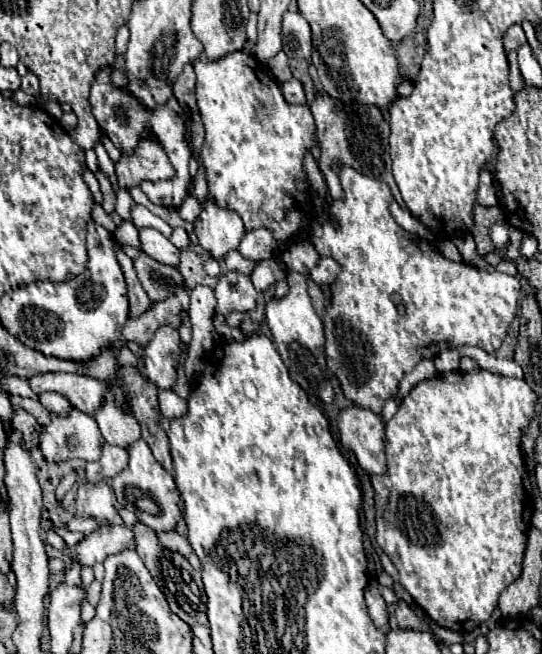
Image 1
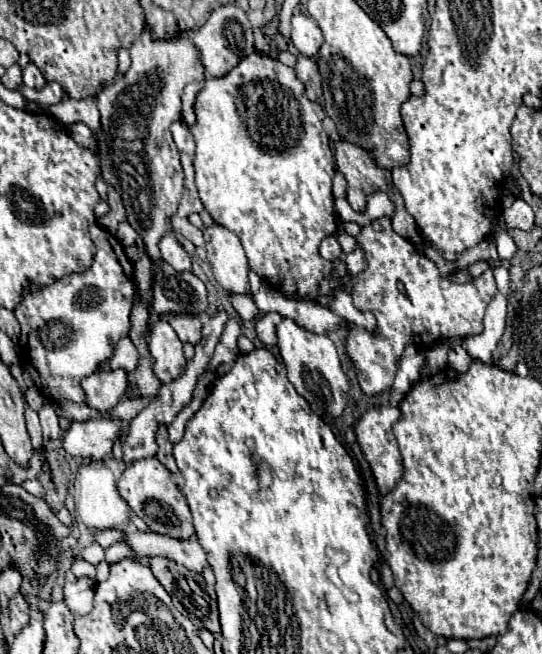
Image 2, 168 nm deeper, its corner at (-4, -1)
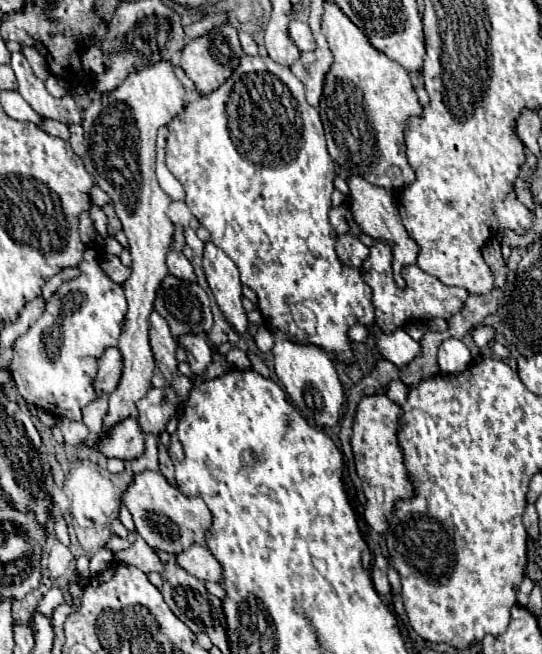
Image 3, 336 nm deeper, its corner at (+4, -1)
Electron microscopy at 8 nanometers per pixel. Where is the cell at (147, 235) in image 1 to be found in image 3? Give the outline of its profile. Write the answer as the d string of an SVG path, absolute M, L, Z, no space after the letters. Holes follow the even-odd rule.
M170 250L168 252L168 258L166 258L166 264L168 264L168 272L180 280L186 280L186 282L196 282L196 274L194 274L194 268L190 264L190 260L182 254L182 252L176 252L176 250Z

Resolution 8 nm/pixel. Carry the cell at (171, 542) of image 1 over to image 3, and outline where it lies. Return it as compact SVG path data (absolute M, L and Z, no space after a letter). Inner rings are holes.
M194 544L188 550L184 550L182 554L178 554L176 560L188 574L196 576L198 580L220 582L220 578L222 578L220 562L216 562L216 558L212 556L212 552L206 546Z

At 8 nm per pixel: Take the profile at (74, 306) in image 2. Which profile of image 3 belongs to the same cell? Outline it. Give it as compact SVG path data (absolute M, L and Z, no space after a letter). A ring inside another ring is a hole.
M86 248L84 260L80 262L80 276L70 282L64 282L54 292L54 296L48 300L48 306L46 306L42 318L24 336L20 336L14 342L14 358L8 366L8 370L16 382L20 396L26 402L30 402L54 416L82 422L82 408L86 404L90 404L92 400L96 400L96 390L92 386L92 378L96 378L98 358L104 354L104 350L108 346L118 344L124 316L126 316L126 298L124 298L122 286L114 284L100 270L98 252L94 248Z

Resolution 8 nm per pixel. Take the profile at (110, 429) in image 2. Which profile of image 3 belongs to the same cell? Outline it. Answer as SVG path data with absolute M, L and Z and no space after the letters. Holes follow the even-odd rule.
M126 418L98 442L96 450L108 458L112 456L120 460L134 460L144 454L144 432L140 430L136 418Z

